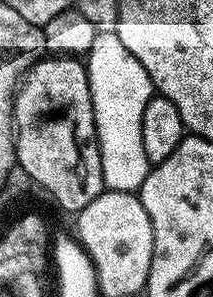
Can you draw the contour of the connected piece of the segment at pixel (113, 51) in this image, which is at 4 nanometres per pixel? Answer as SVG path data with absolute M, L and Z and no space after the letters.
M113 31L96 32L93 47L85 55L87 78L93 99L95 134L99 136L103 183L117 193L135 193L149 172L145 143L141 143L141 115L151 102L153 86L145 67L121 43Z

